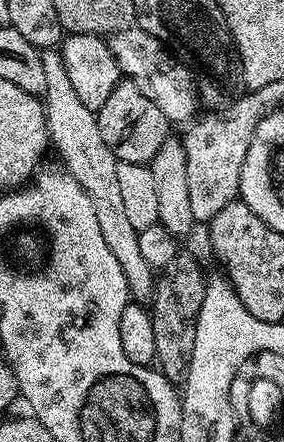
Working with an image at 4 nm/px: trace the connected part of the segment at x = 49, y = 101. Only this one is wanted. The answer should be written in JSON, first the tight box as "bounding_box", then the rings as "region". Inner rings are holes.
{"bounding_box":[40,48,154,300],"region":[[[48,48],[41,53],[40,59],[42,60],[42,72],[46,75],[46,88],[42,95],[42,101],[51,149],[53,151],[56,149],[60,153],[61,159],[59,158],[59,161],[64,169],[70,172],[70,176],[74,176],[74,180],[78,180],[78,184],[82,184],[82,192],[86,192],[86,196],[90,196],[90,204],[94,204],[94,216],[98,219],[98,229],[102,232],[102,240],[106,240],[106,244],[110,246],[110,252],[114,252],[115,259],[122,266],[129,295],[136,300],[151,299],[154,271],[146,264],[146,260],[142,260],[142,251],[138,248],[138,231],[134,228],[134,224],[130,224],[124,205],[122,205],[122,195],[118,189],[116,157],[102,141],[102,132],[98,132],[95,113],[90,108],[86,108],[86,104],[82,104],[82,100],[78,100],[77,94],[74,93],[74,88],[70,85],[70,78],[66,76],[66,68],[62,64],[59,53],[55,49]]]}

